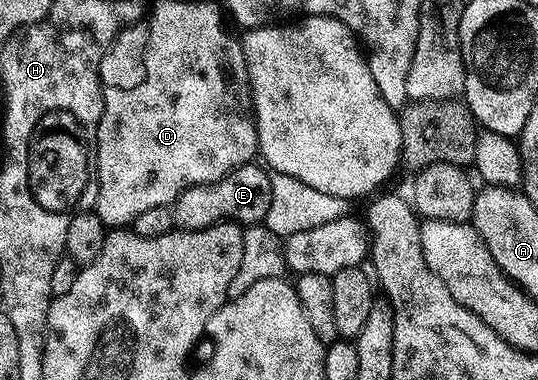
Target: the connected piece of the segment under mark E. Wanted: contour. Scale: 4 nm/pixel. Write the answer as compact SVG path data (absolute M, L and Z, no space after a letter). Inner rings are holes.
M258 164L241 166L220 180L196 184L180 192L180 196L172 203L174 225L180 230L199 230L217 222L236 222L249 228L253 222L265 223L268 204L272 204L270 174Z

